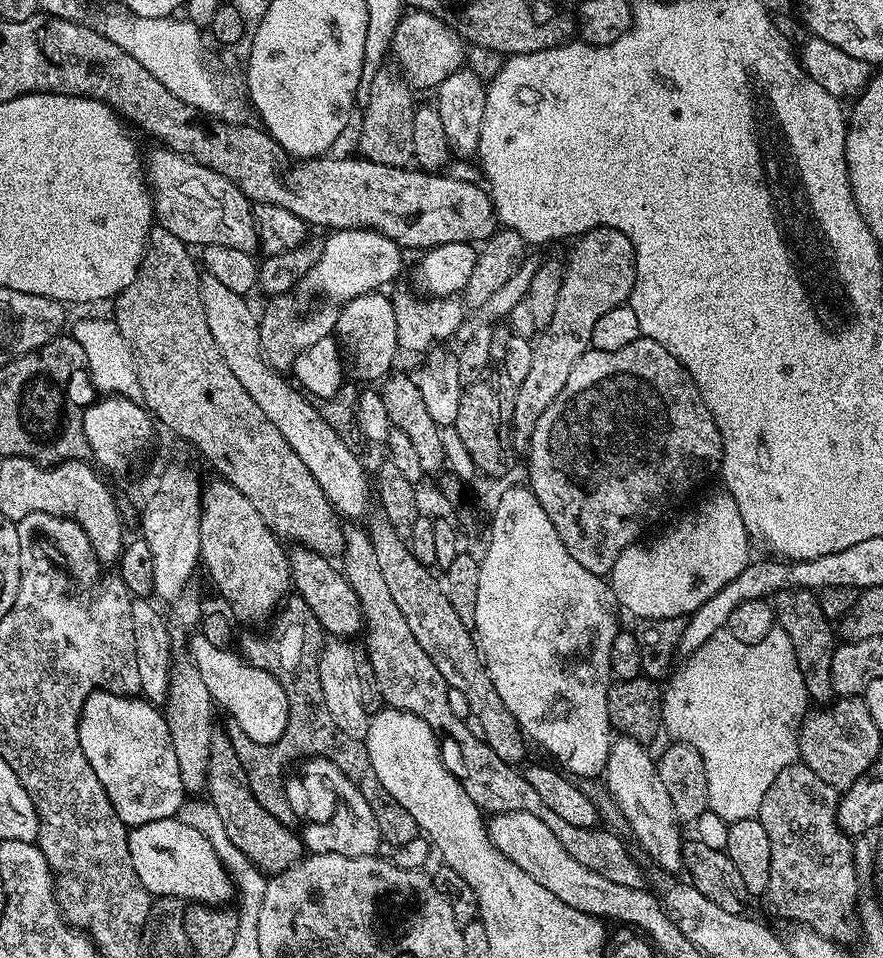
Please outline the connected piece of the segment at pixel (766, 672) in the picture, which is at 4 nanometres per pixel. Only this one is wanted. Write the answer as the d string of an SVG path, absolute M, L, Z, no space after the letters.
M772 626L759 640L745 642L721 630L692 655L704 656L712 676L688 680L684 663L671 673L668 688L666 684L662 692L663 731L669 732L673 741L694 745L702 754L711 812L729 824L755 820L770 782L786 766L797 763L800 723L810 711L806 682L802 682L790 634Z

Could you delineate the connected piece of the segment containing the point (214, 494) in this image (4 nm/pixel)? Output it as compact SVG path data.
M216 478L216 481L206 484L201 491L201 511L199 522L199 548L200 557L203 567L206 566L208 574L216 586L219 594L224 598L225 602L230 604L232 610L231 615L237 620L260 620L269 610L275 611L277 606L283 601L285 594L289 591L291 585L291 572L288 568L288 555L285 545L281 542L280 538L273 534L266 522L263 521L262 516L258 513L258 510L251 505L250 500L246 498L241 491L237 490L233 484L222 478Z

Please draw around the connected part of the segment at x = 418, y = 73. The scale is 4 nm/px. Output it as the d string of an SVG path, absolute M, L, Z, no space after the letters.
M408 10L403 13L394 30L390 56L396 59L395 67L410 89L435 90L450 74L461 71L464 64L465 41L450 25L439 20L432 12Z

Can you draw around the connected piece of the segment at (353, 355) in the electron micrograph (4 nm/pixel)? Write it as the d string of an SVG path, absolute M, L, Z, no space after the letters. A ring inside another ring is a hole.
M369 292L345 301L337 311L334 335L341 350L347 377L353 381L384 379L393 369L399 346L393 299L382 292Z

